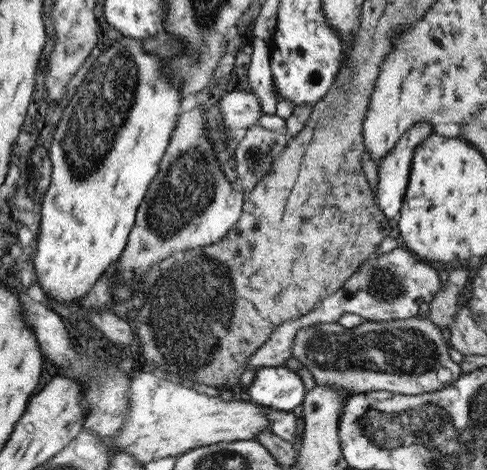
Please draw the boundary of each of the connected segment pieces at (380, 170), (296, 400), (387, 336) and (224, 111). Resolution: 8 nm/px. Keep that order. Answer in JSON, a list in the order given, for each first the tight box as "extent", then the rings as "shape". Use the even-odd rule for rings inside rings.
[{"extent":[376,122,433,219],"shape":[[[428,122],[412,124],[377,164],[376,204],[387,219],[400,212],[414,148],[432,131],[433,125]]]},{"extent":[244,365,304,412],"shape":[[[281,365],[257,368],[244,397],[257,406],[294,412],[300,408],[304,392],[299,375]]]},{"extent":[291,318,460,395],"shape":[[[407,318],[383,322],[363,322],[357,327],[344,328],[337,323],[321,323],[296,330],[292,342],[291,356],[299,360],[313,375],[316,385],[331,385],[343,389],[349,394],[371,391],[389,391],[402,395],[417,395],[441,390],[448,383],[455,382],[460,375],[460,365],[454,363],[448,355],[448,343],[445,330],[436,327],[427,318]],[[447,368],[450,372],[448,382],[437,379],[437,370]]]},{"extent":[217,90,263,131],"shape":[[[249,90],[226,92],[217,102],[217,110],[229,131],[237,128],[247,129],[263,115],[259,99]]]}]

